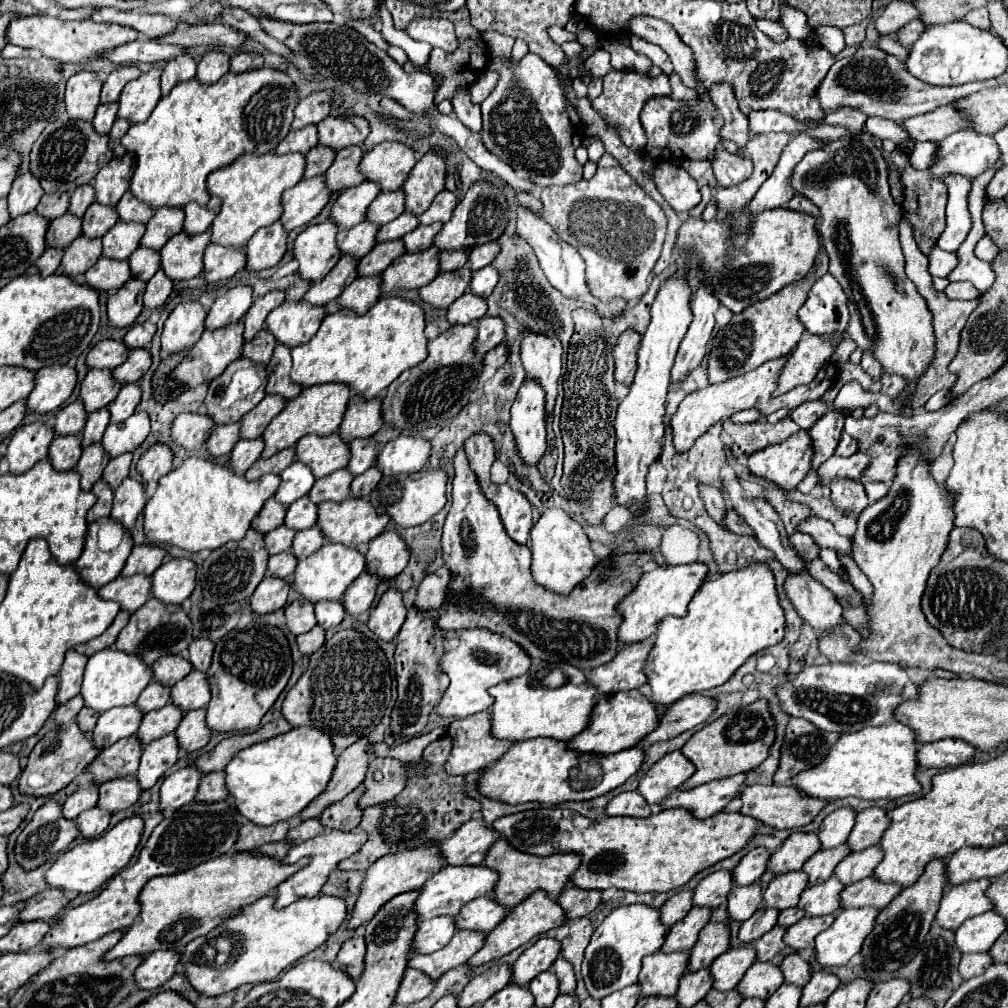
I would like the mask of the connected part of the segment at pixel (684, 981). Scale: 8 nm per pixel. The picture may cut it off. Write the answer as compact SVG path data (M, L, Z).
M700 969L696 973L686 971L684 977L680 979L680 987L678 987L676 999L678 999L680 1005L692 1007L698 1001L702 1001L710 989L712 989L710 969Z

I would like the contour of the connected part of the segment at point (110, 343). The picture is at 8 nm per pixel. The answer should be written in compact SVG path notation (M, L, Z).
M104 339L98 341L88 357L86 363L90 369L100 367L100 369L116 369L124 359L128 359L128 347L124 345L124 341L114 341L114 339Z

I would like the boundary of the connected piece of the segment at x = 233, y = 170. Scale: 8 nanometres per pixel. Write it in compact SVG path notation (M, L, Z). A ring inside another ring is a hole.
M264 153L264 155L242 155L228 167L222 167L208 177L208 191L222 199L222 209L214 219L212 243L246 247L248 239L260 229L280 219L282 213L282 193L294 187L304 177L304 155L288 153Z

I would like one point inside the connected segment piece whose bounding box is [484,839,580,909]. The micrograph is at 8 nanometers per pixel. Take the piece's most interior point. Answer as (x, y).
(519, 874)

